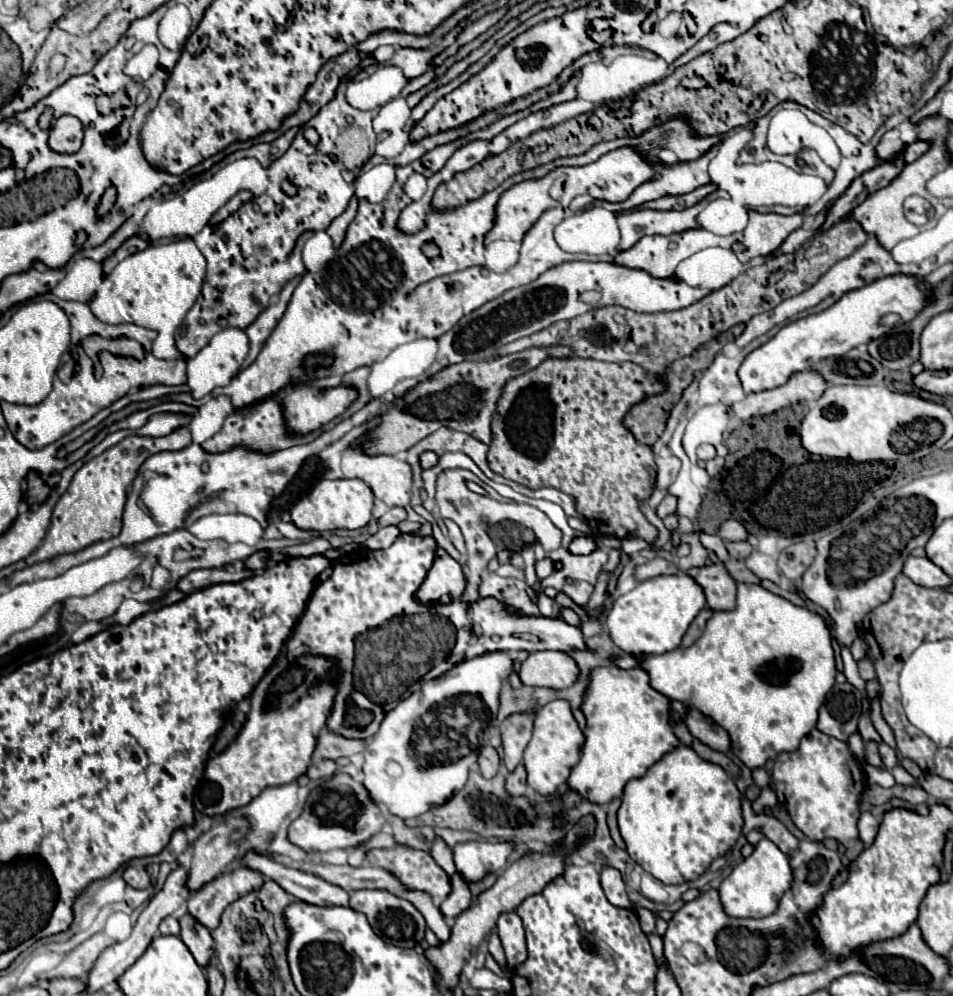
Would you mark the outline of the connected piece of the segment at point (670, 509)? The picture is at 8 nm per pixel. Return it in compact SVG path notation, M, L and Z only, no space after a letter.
M666 495L666 497L664 497L664 501L660 503L660 507L656 509L656 511L658 511L658 515L664 519L666 515L674 513L674 511L676 511L676 503L678 503L678 499L676 499L674 495Z

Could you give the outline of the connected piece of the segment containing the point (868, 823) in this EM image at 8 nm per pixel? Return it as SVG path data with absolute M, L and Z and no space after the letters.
M864 811L860 815L860 821L858 821L858 831L860 831L860 839L864 841L866 847L872 845L876 833L878 833L878 821L872 817L870 811Z

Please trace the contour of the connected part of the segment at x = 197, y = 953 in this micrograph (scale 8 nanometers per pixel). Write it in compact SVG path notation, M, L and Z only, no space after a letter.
M188 913L182 915L178 921L180 921L180 937L194 955L196 963L202 967L208 965L208 961L214 957L214 941L210 931L206 927L200 927L200 923L196 923L196 919L192 919L192 915Z

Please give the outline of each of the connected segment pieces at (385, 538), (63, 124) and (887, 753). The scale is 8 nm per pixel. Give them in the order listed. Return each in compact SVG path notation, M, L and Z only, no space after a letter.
M388 525L388 527L382 527L378 533L374 533L366 543L364 547L368 549L386 549L390 547L400 535L400 529L396 525Z
M62 115L50 129L48 145L56 153L76 153L82 145L84 127L80 119L72 115Z
M880 743L880 757L882 757L882 765L886 769L894 769L896 767L896 753L886 743Z

